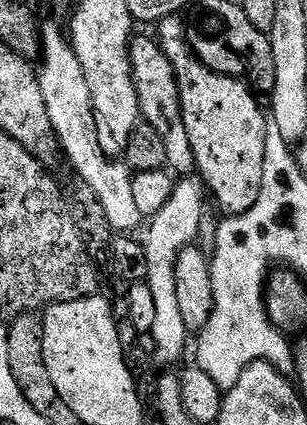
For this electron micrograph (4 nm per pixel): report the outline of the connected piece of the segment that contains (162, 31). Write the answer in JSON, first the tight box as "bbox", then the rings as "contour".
{"bbox":[156,16,267,216],"contour":[[[170,16],[157,25],[156,39],[174,71],[182,100],[182,121],[194,151],[194,166],[203,185],[230,216],[252,210],[264,186],[264,138],[267,113],[243,81],[211,72],[198,61],[186,39],[187,25]]]}

